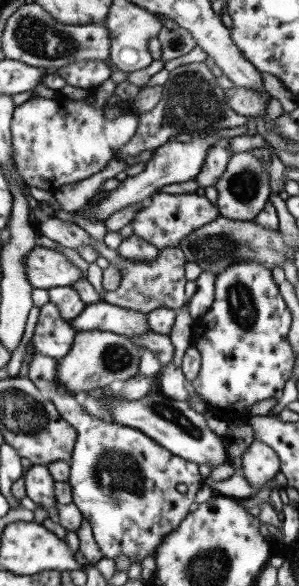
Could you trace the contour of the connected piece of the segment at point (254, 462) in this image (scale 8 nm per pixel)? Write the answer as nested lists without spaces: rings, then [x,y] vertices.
[[[254,440],[241,455],[241,471],[249,487],[257,490],[279,472],[277,455],[267,445]]]

